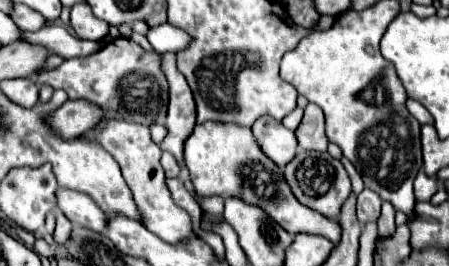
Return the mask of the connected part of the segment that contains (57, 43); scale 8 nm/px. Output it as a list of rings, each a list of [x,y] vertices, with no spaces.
[[[46,24],[38,32],[20,30],[20,38],[32,44],[44,44],[52,54],[60,54],[64,58],[88,56],[100,49],[100,42],[81,40],[72,36],[64,26]]]

